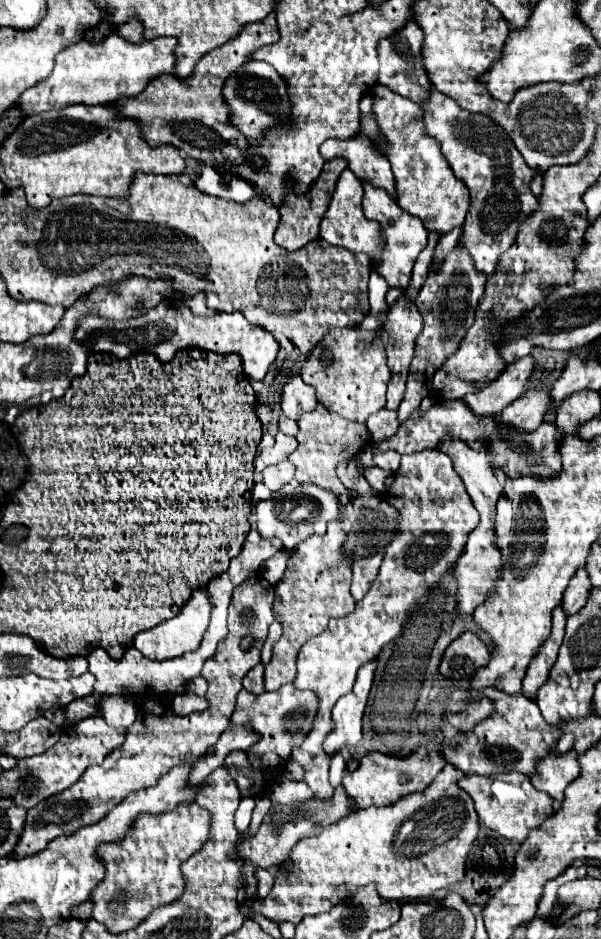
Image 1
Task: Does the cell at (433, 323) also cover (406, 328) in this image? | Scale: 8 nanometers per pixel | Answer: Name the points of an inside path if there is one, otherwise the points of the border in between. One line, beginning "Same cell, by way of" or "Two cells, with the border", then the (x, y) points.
Two cells, with the border (398, 408), (403, 400), (406, 389), (410, 362), (415, 350), (415, 341), (423, 326), (423, 318), (419, 309), (417, 309), (415, 301)

